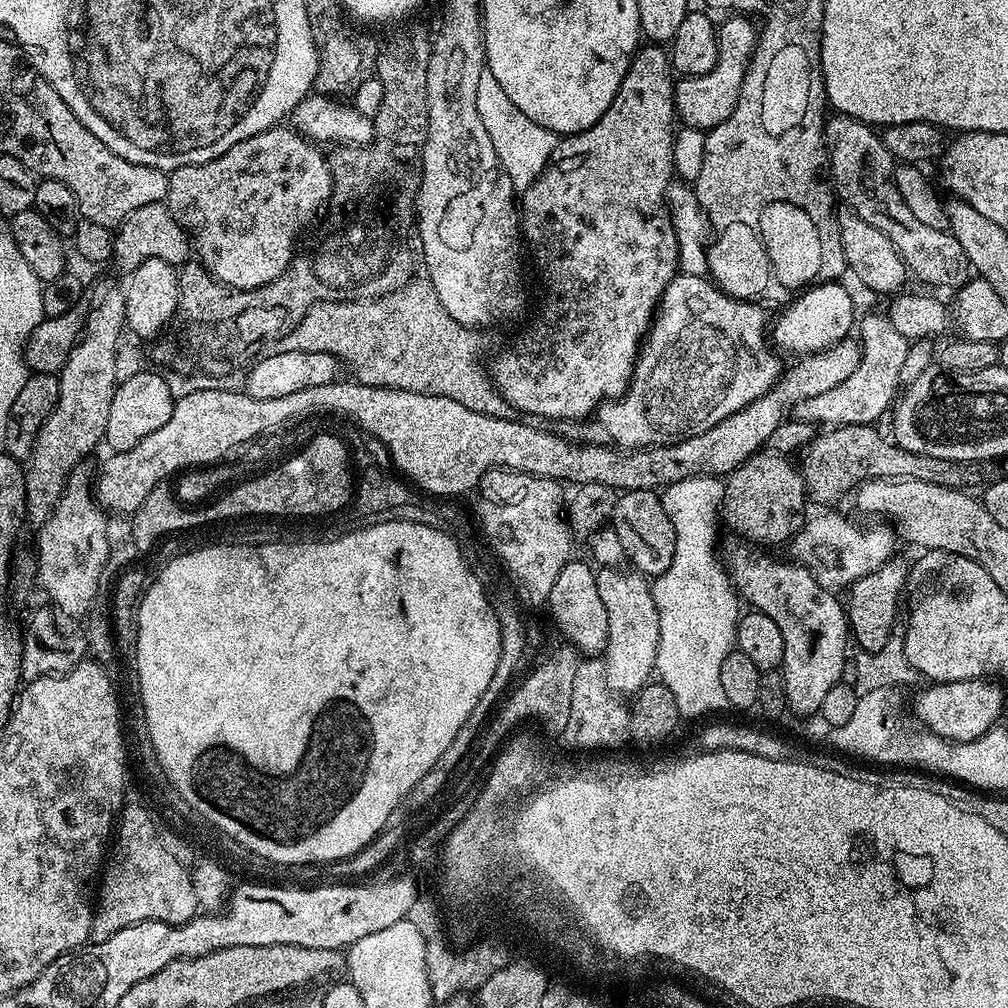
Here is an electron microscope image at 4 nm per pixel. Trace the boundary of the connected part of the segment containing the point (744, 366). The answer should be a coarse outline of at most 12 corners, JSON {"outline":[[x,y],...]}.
{"outline":[[677,274],[632,380],[624,450],[706,434],[782,365],[759,303]]}

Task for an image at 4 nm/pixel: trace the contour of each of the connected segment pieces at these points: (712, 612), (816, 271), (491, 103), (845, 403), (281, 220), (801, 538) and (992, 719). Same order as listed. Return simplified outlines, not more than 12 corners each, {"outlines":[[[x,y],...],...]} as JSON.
{"outlines":[[[724,480],[660,501],[674,562],[651,581],[654,672],[681,717],[728,708],[741,597],[716,557]],[[834,204],[742,208],[784,284],[845,275]],[[478,78],[478,114],[510,182],[531,186],[557,133],[526,118],[498,78]],[[887,315],[859,321],[846,382],[796,405],[813,426],[875,425],[893,407],[910,341]],[[277,126],[167,173],[213,279],[277,279],[331,199],[325,154]],[[809,515],[791,555],[823,588],[847,589],[892,559],[884,522]],[[988,678],[929,683],[916,716],[943,739],[974,740],[1004,712]]]}

